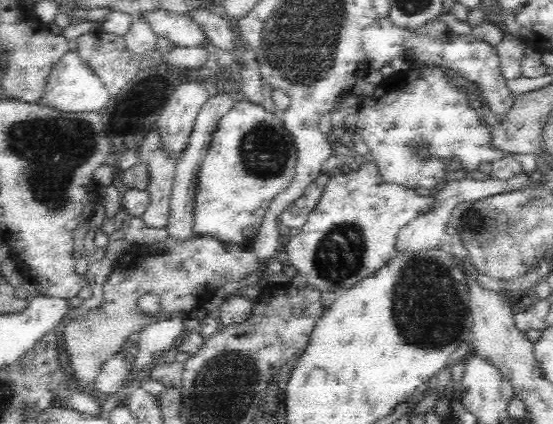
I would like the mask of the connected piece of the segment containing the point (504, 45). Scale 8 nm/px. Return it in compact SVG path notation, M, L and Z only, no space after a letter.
M509 33L502 36L501 42L496 46L500 58L500 69L505 80L517 80L522 77L521 62L523 62L523 50L527 42L522 38Z

